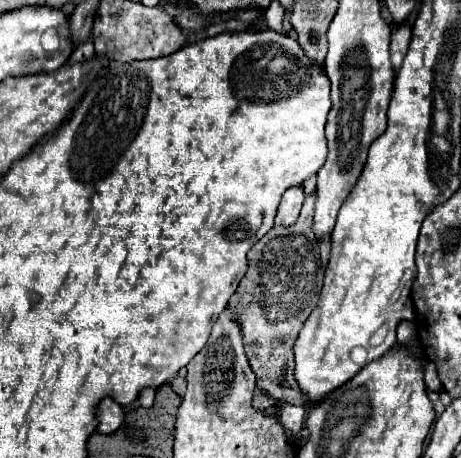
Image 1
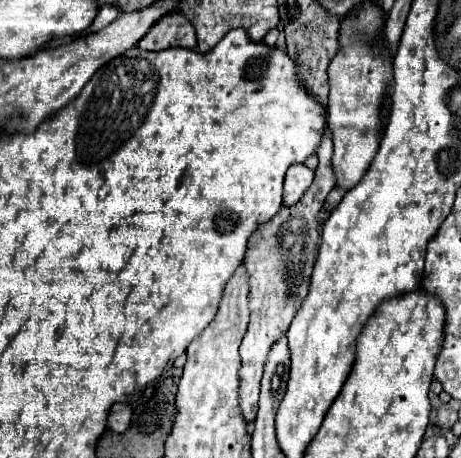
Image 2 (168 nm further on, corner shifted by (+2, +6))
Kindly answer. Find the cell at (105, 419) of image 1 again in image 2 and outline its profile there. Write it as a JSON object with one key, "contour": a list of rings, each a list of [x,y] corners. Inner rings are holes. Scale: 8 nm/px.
{"contour":[[[116,403],[108,413],[108,429],[116,431],[116,433],[124,433],[130,427],[130,419],[132,419],[130,405]]]}

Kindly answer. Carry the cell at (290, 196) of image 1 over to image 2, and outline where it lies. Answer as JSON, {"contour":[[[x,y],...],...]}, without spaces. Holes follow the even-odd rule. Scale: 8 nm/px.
{"contour":[[[294,163],[286,171],[286,181],[284,181],[284,205],[294,205],[302,193],[310,187],[314,179],[314,171],[310,171],[304,163]]]}

